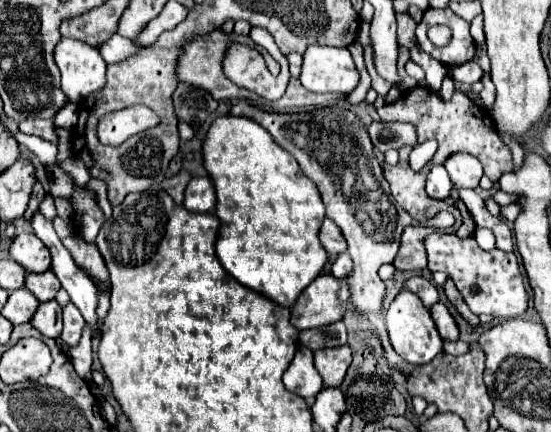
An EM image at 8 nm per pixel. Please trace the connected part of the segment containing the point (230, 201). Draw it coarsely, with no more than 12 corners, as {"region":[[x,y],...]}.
{"region":[[215,117],[201,155],[215,251],[291,307],[319,275],[325,205],[259,123]]}

